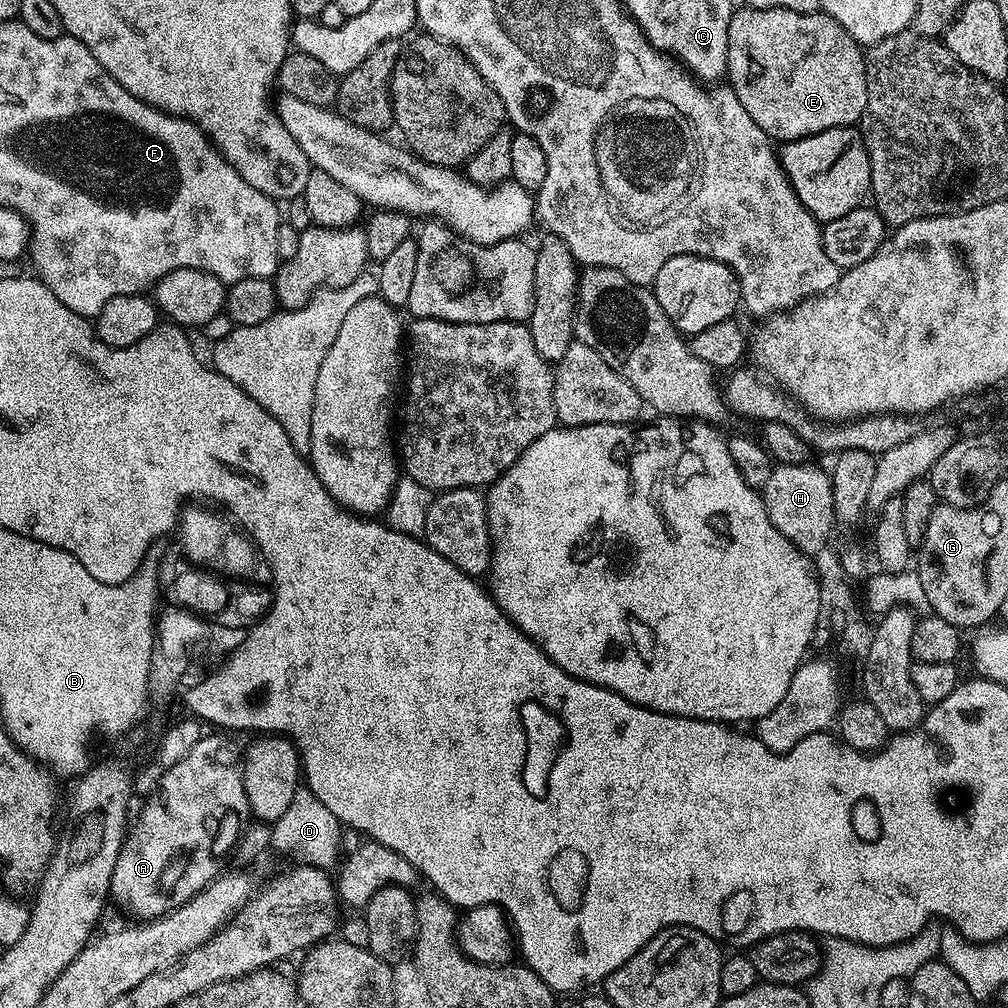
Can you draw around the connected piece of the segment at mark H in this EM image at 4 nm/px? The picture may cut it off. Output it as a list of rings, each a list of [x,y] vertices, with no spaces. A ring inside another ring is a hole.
[[[776,464],[770,482],[766,482],[762,489],[766,514],[770,514],[770,522],[778,534],[786,534],[786,538],[790,538],[790,542],[794,542],[794,546],[809,558],[816,558],[827,546],[832,536],[832,523],[838,520],[834,510],[832,477],[825,469],[823,472],[815,468],[814,464]]]

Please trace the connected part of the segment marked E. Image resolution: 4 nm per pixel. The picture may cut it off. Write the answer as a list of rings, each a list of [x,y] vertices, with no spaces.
[[[740,6],[730,18],[727,83],[738,102],[742,102],[746,114],[762,126],[773,142],[787,142],[822,130],[859,125],[860,115],[866,110],[864,58],[861,45],[850,38],[834,18],[821,11],[758,10]]]

